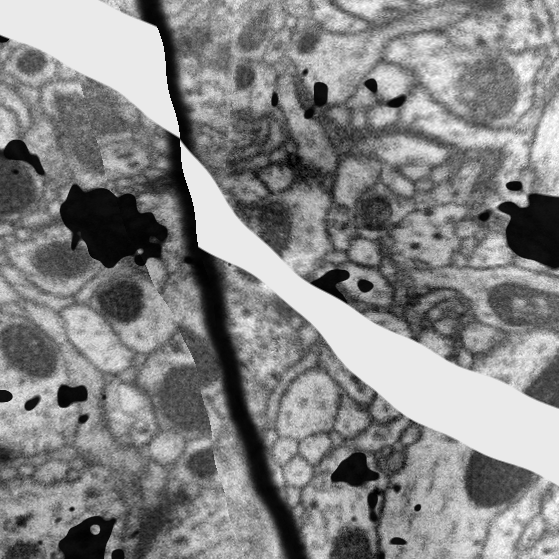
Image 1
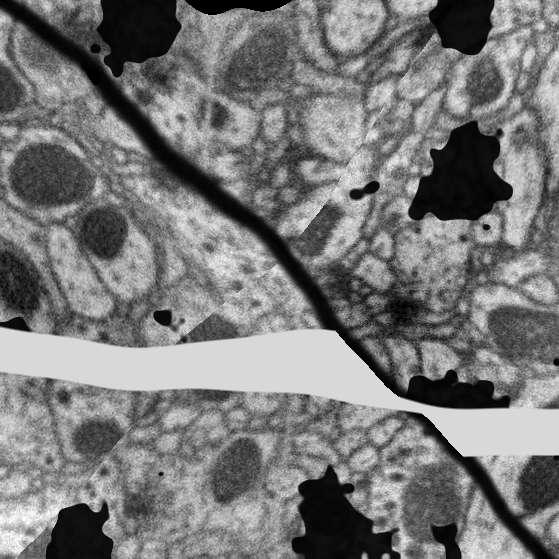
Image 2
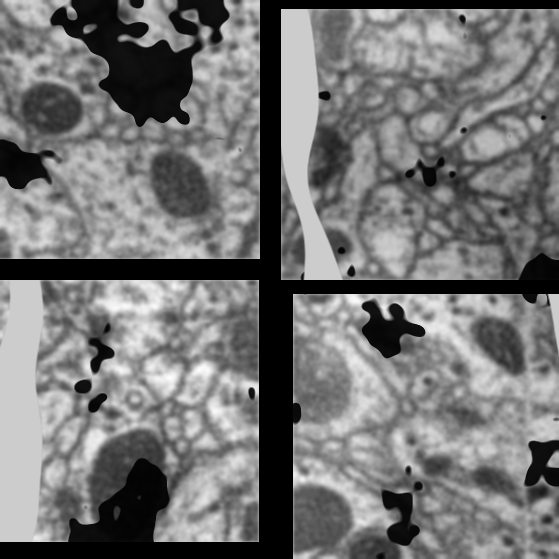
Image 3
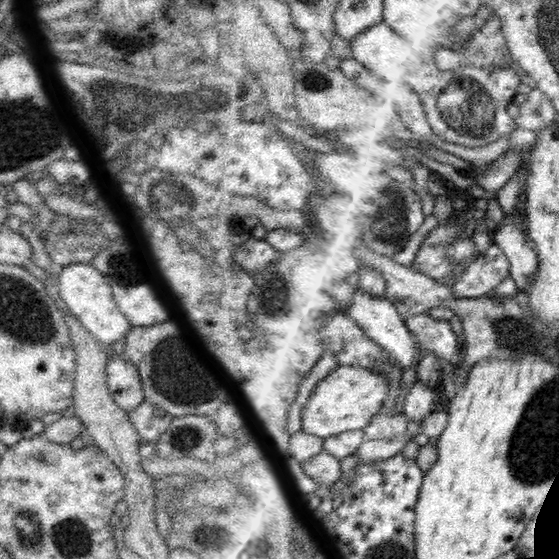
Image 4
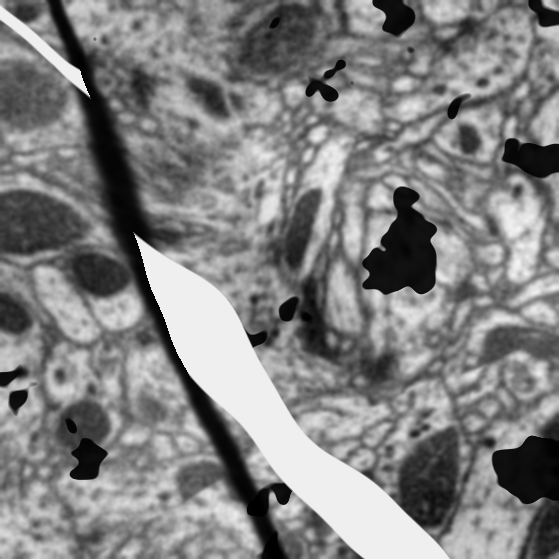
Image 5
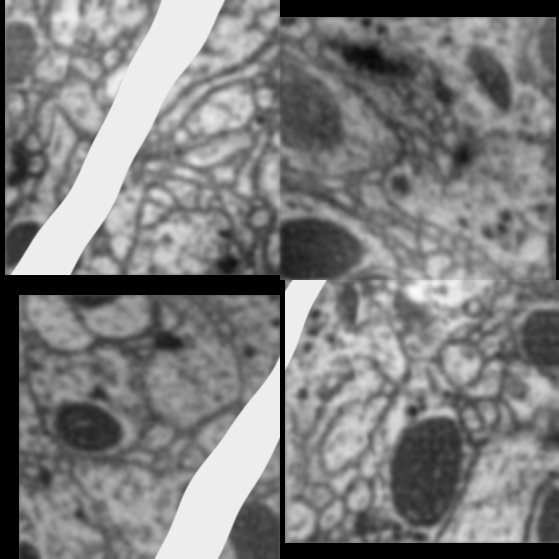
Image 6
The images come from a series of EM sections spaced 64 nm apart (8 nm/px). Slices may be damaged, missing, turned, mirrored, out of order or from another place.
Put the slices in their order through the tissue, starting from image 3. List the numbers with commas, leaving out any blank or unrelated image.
3, 6, 5, 2, 1, 4

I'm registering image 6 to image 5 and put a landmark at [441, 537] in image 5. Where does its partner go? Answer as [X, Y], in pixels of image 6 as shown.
[439, 538]

